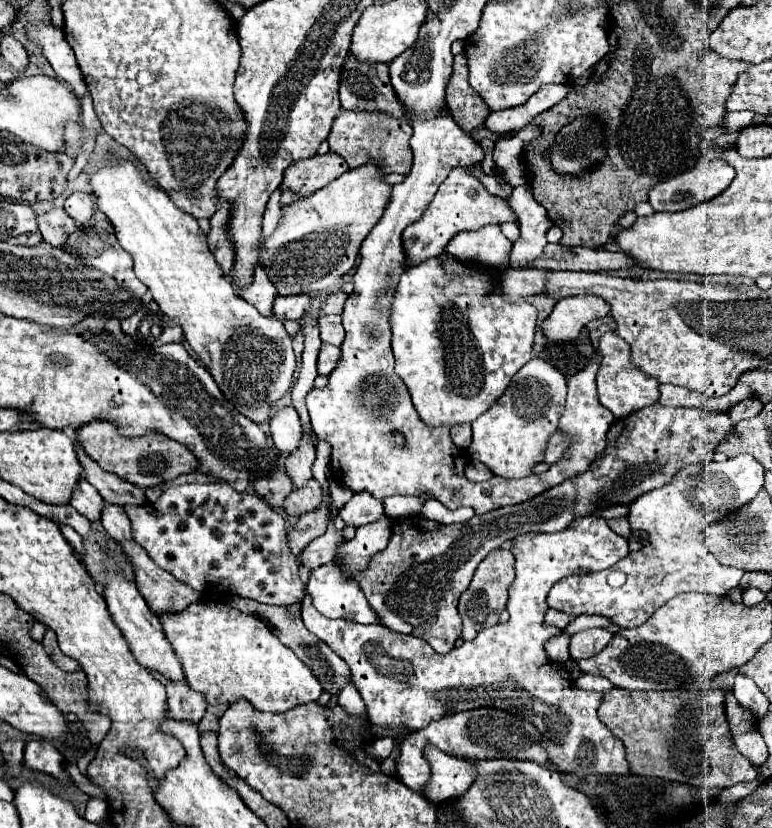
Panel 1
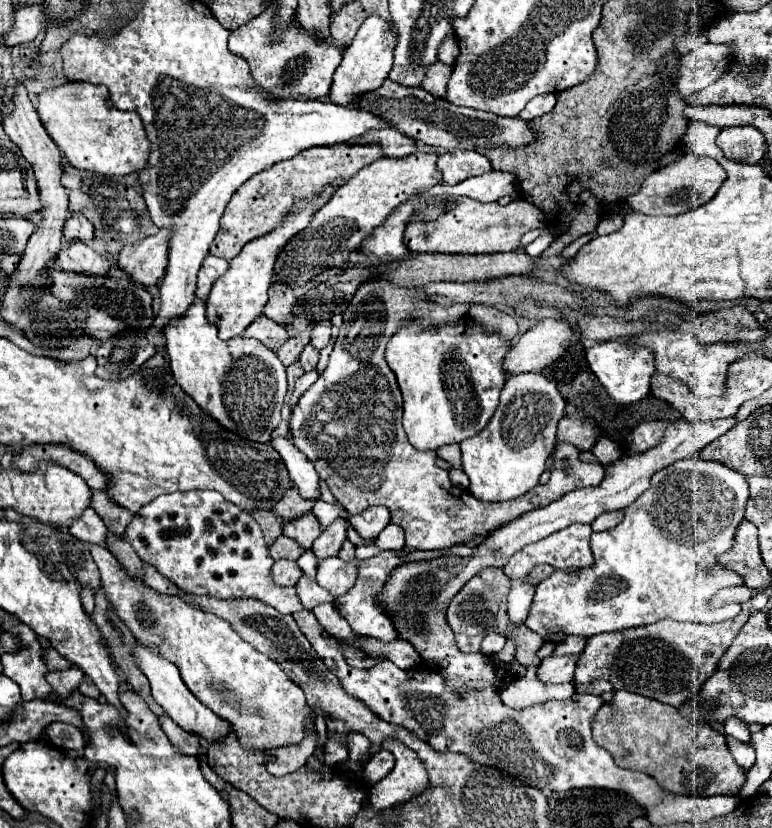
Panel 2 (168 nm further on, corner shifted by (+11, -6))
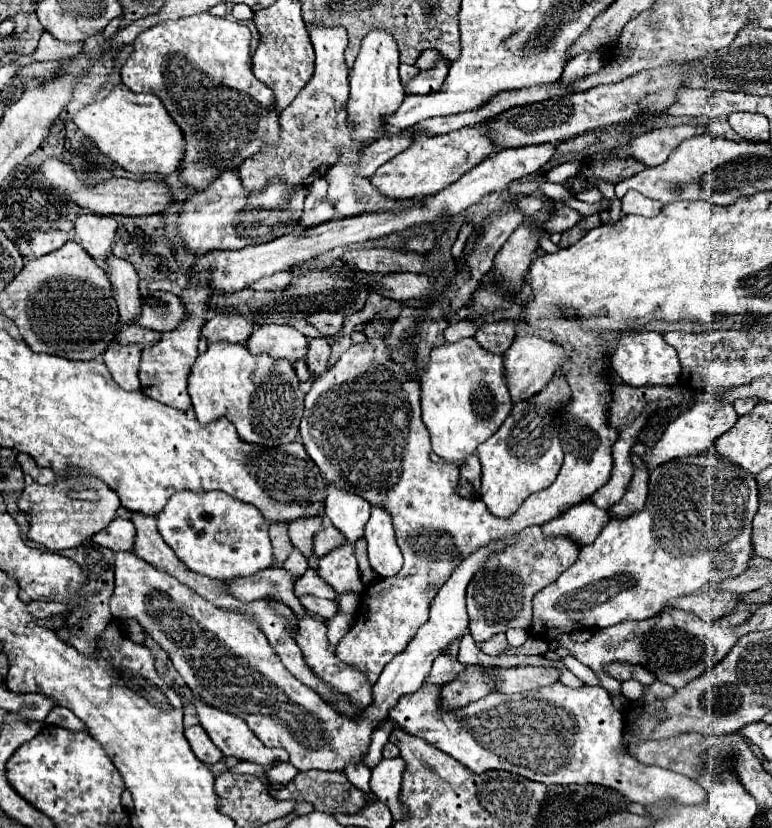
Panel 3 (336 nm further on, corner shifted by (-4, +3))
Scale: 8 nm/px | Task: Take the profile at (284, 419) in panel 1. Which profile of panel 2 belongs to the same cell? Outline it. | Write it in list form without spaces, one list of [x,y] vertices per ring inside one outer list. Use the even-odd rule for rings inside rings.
[[[274,436],[270,440],[270,444],[284,460],[288,474],[290,474],[290,480],[300,488],[300,494],[304,498],[318,500],[320,498],[320,492],[318,492],[320,476],[316,474],[314,464],[302,452],[298,452],[296,446],[292,444],[292,440],[286,436]]]

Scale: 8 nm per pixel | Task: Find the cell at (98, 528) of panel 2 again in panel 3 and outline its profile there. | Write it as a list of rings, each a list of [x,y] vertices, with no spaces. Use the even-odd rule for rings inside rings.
[[[117,517],[107,531],[101,531],[93,537],[93,543],[111,549],[111,551],[133,551],[135,543],[135,527],[131,521]]]

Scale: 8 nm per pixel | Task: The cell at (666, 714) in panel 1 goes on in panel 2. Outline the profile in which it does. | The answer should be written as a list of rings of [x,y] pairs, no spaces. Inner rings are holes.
[[[616,690],[612,702],[602,704],[592,720],[594,742],[606,748],[620,768],[644,772],[674,794],[714,796],[736,794],[744,784],[746,772],[728,752],[726,740],[712,726],[696,726],[680,716],[680,710],[640,694]]]

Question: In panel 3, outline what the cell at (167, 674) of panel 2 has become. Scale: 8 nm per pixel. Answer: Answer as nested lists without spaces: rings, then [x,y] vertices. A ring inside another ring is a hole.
[[[193,695],[193,699],[195,699],[197,715],[199,715],[199,721],[201,721],[203,729],[207,731],[207,735],[211,737],[211,741],[223,751],[223,755],[235,757],[235,759],[239,759],[239,761],[251,761],[251,763],[257,763],[257,765],[261,765],[261,767],[265,767],[265,769],[273,767],[275,763],[283,763],[283,761],[289,759],[287,751],[283,751],[283,749],[265,747],[265,745],[253,735],[253,731],[251,731],[239,717],[227,715],[227,713],[215,709],[215,707],[207,707],[197,695]]]

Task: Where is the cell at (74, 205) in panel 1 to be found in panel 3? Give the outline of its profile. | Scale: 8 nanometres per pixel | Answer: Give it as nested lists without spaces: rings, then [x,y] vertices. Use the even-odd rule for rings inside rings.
[[[79,215],[75,221],[73,241],[79,243],[99,265],[113,253],[117,235],[117,221],[113,217]]]

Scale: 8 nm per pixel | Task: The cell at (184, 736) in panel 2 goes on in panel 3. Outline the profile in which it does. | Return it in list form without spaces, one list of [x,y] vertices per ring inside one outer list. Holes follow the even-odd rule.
[[[201,725],[185,729],[185,737],[187,737],[187,741],[189,741],[189,745],[191,745],[191,749],[199,761],[203,761],[207,765],[221,761],[223,753],[213,745],[213,741],[209,739],[209,735],[205,733],[205,729]]]

